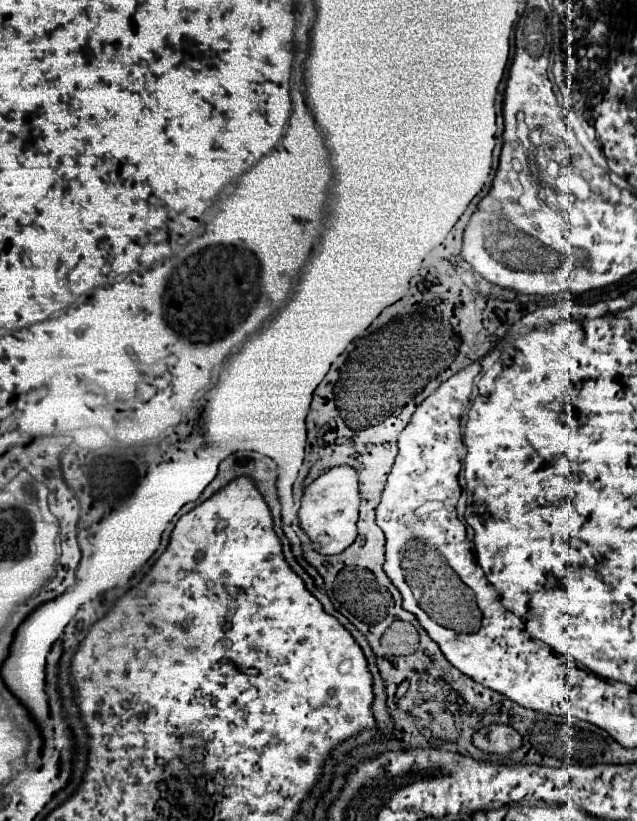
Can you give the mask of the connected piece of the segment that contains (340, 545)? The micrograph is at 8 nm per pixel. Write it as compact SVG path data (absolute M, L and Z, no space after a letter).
M339 465L325 471L305 489L299 507L299 527L309 535L317 553L337 555L355 541L359 501L361 499L359 499L357 473L347 465Z

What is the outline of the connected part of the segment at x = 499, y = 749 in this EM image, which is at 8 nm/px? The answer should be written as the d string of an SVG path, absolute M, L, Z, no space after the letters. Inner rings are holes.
M487 725L475 731L473 745L487 753L507 755L521 747L521 735L509 725Z

